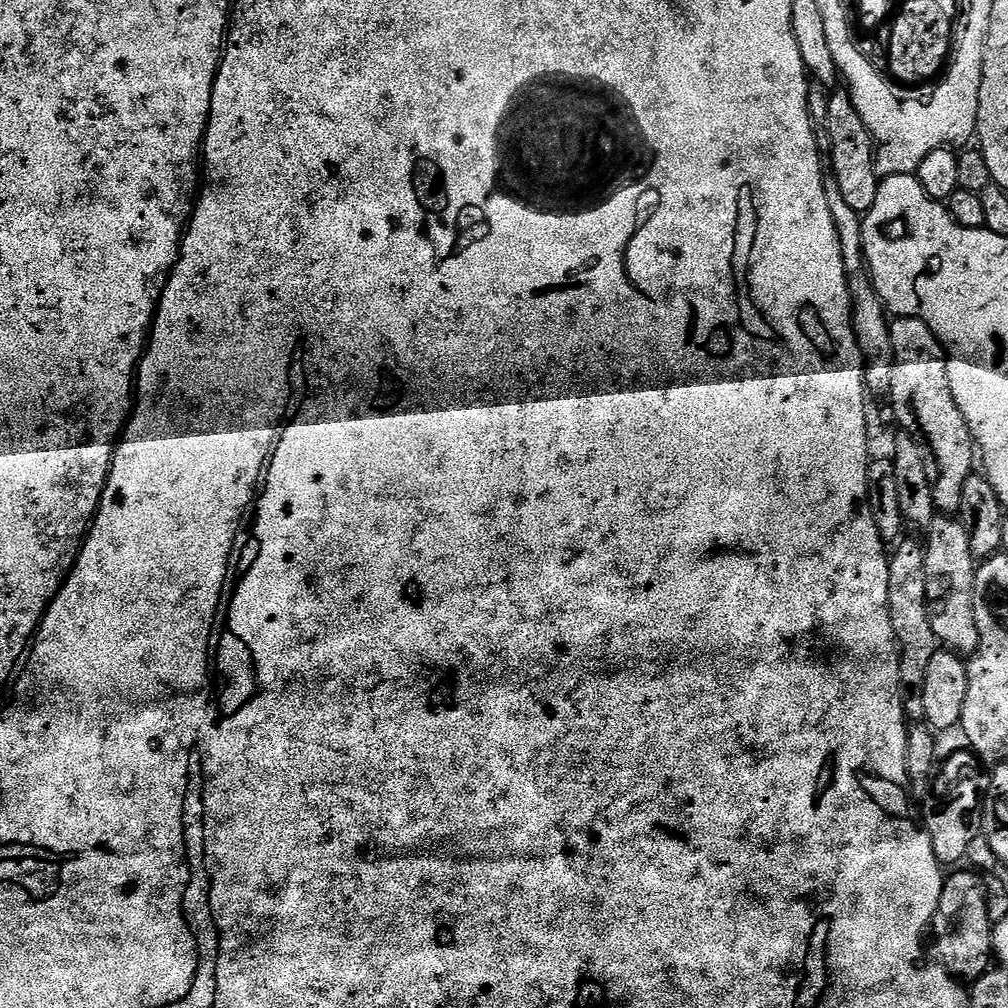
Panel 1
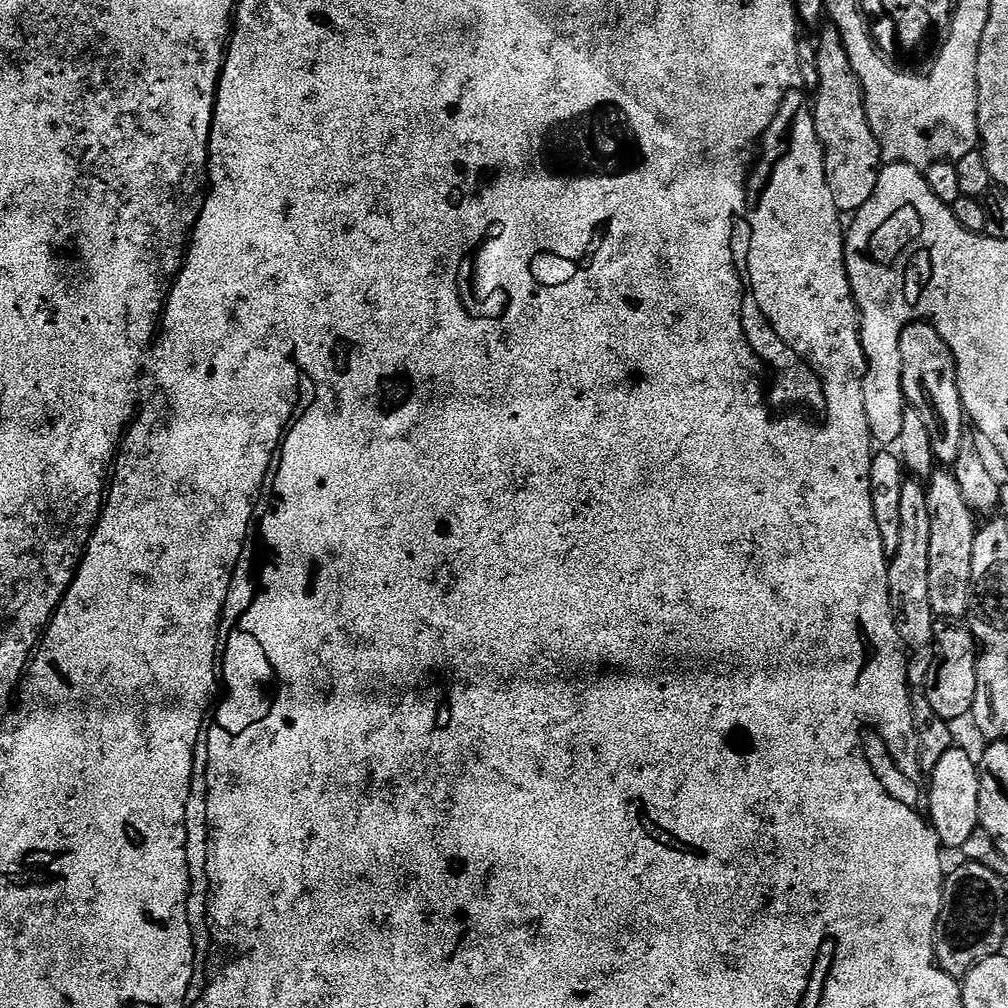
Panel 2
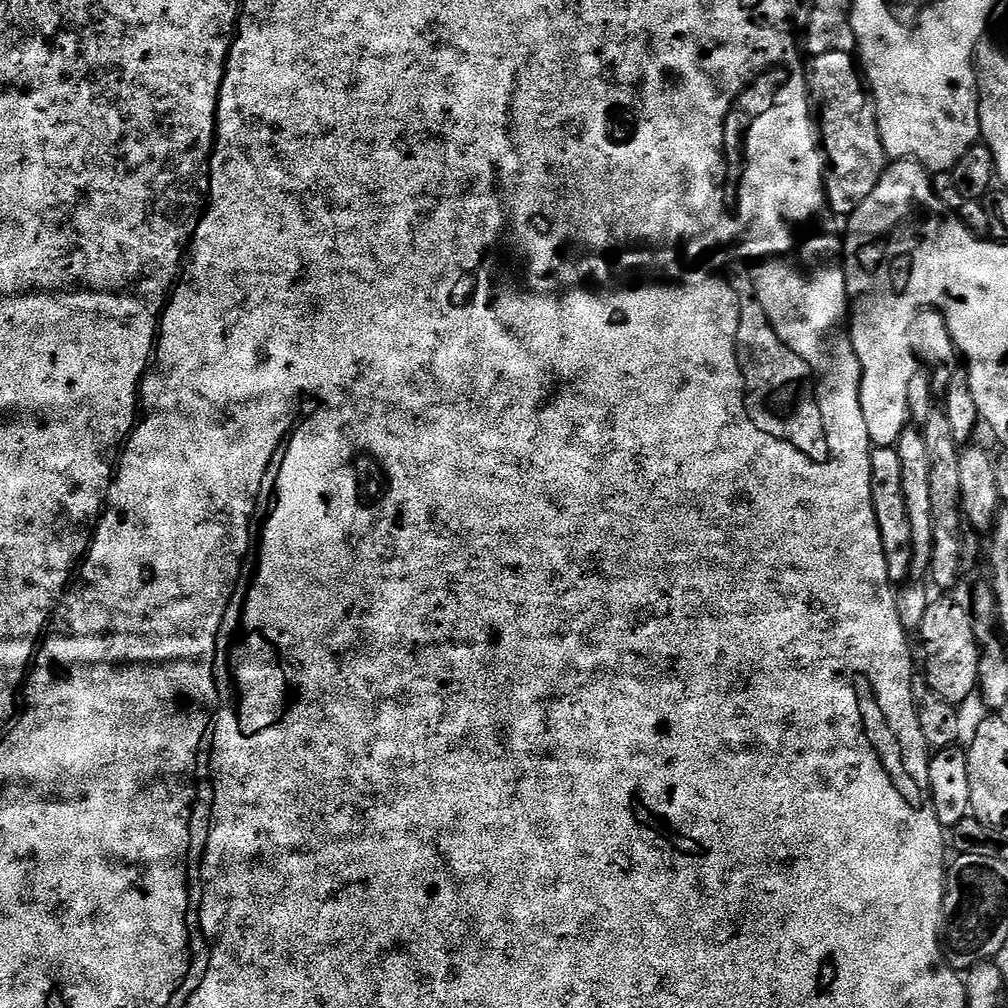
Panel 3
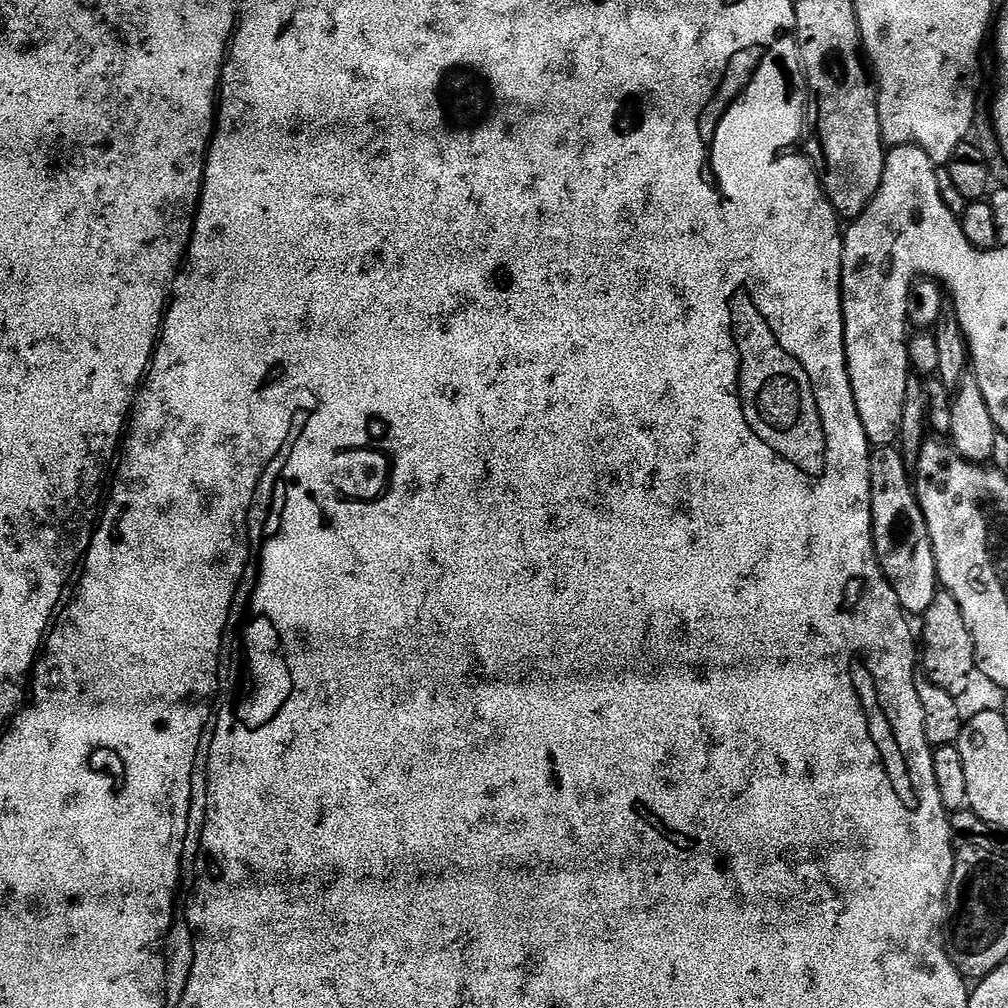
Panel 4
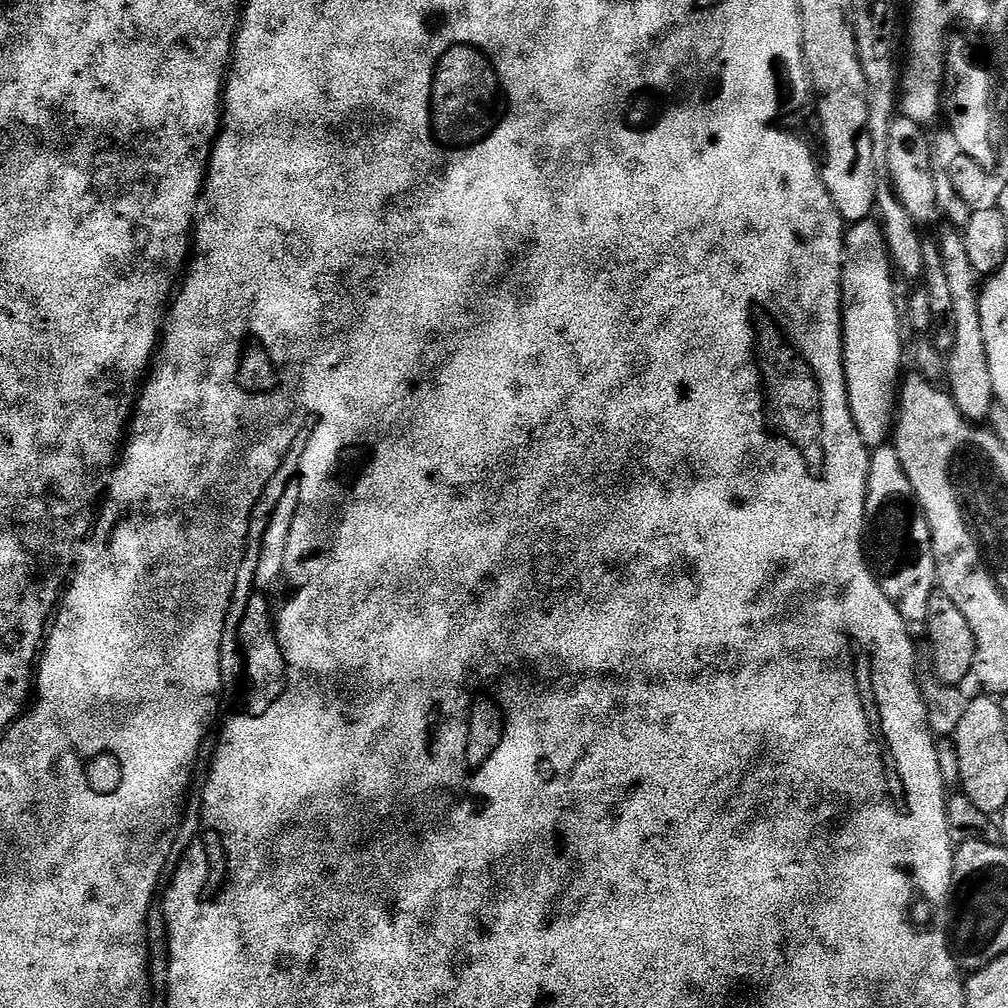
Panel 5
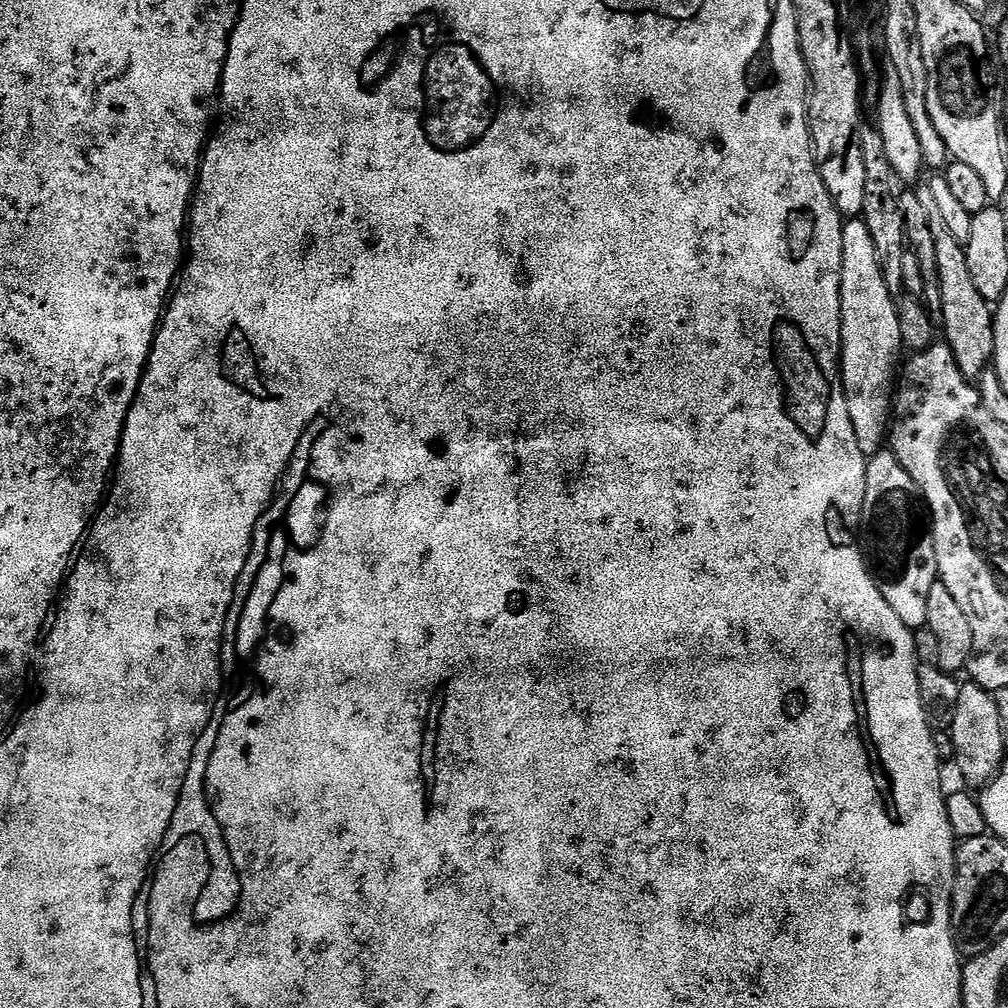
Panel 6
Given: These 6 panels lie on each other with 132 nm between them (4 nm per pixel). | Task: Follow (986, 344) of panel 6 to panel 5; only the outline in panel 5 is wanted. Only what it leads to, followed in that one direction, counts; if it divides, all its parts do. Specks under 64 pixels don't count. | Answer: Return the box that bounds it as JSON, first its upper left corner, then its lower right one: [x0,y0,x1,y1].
[938,226,996,422]

